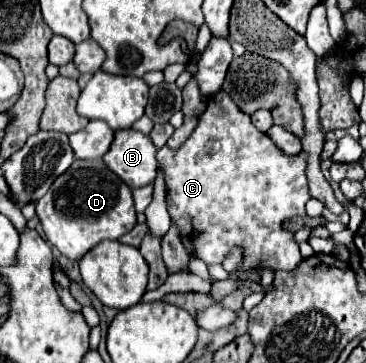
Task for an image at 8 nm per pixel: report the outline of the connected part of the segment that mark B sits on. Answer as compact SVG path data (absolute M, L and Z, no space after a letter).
M122 129L116 131L112 147L104 155L104 163L130 189L138 189L152 183L156 177L156 147L144 133L134 129Z

